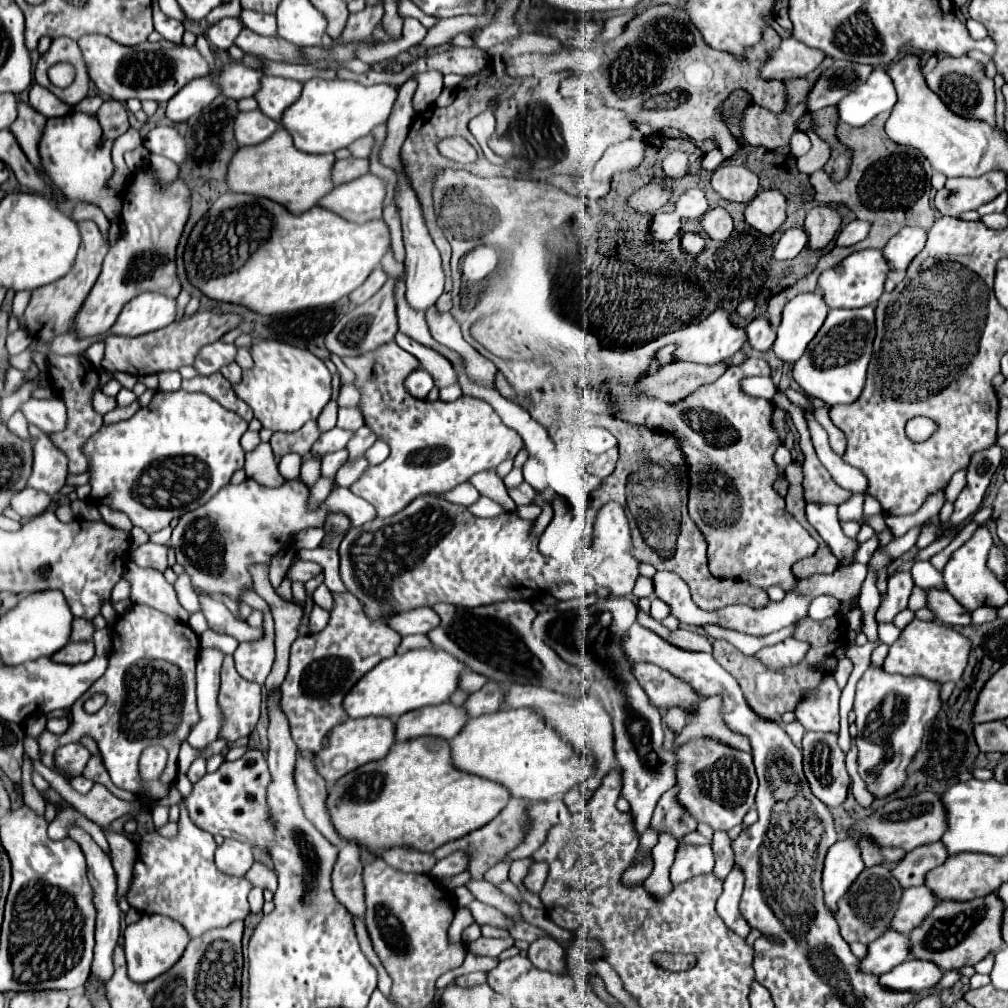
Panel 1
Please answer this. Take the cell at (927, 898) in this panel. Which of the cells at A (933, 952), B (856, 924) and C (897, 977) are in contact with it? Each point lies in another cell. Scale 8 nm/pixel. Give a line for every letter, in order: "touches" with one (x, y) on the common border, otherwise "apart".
A: touches (925, 918)
B: touches (898, 908)
C: apart

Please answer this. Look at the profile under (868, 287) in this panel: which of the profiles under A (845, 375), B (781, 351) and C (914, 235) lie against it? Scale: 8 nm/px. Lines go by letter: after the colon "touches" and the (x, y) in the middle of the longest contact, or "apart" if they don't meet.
A: touches (852, 308)
B: touches (824, 299)
C: touches (885, 257)

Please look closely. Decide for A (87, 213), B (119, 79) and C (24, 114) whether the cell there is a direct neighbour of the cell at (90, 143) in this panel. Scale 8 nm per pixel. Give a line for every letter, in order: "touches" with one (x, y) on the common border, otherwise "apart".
A: touches (96, 204)
B: apart
C: touches (39, 150)

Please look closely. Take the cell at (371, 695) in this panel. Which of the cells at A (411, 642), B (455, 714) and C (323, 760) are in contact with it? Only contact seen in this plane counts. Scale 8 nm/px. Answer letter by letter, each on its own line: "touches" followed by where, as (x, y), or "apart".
A: touches (413, 648)
B: touches (422, 707)
C: touches (373, 715)

